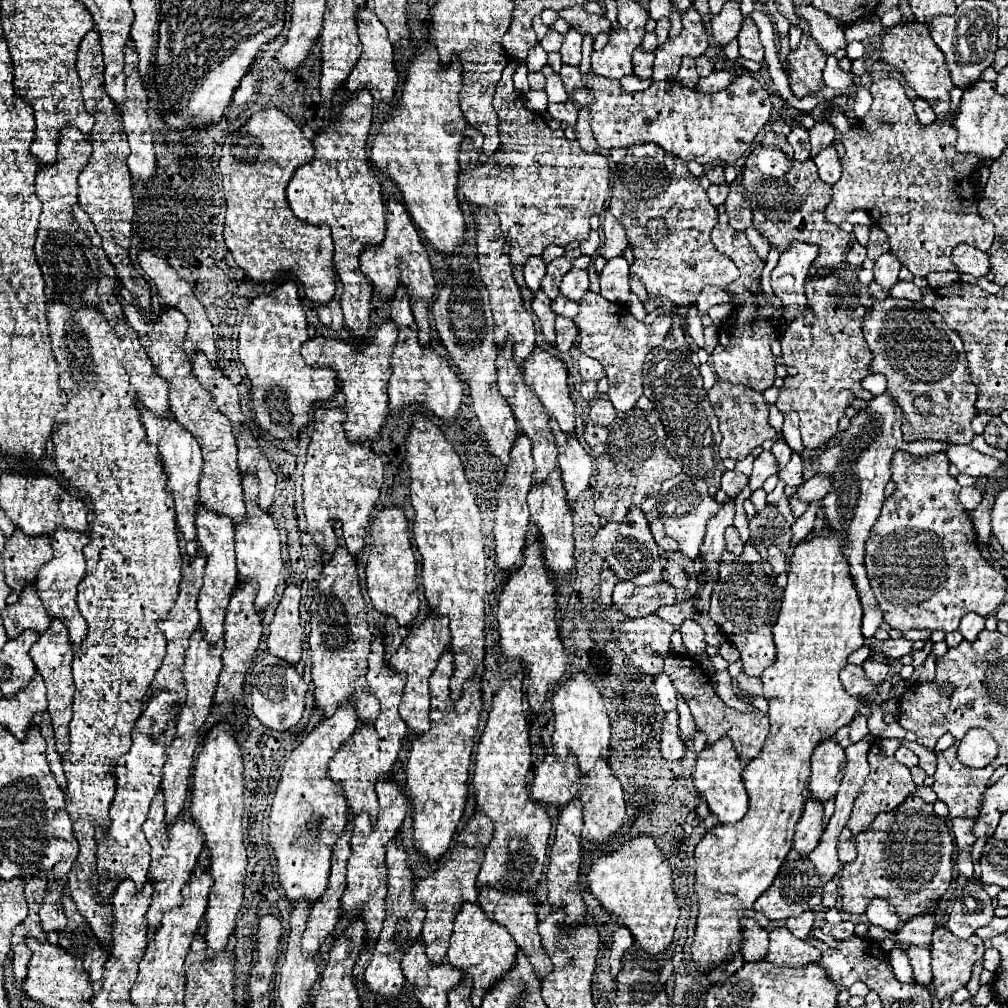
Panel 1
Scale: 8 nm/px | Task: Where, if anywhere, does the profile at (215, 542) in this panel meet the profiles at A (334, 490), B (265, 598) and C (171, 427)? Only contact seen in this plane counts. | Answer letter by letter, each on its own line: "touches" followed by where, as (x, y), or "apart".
A: apart
B: touches (235, 554)
C: touches (196, 527)

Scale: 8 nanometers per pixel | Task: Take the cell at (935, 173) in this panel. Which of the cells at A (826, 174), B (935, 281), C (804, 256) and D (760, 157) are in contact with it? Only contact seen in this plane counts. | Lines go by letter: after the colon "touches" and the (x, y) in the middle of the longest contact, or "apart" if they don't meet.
A: touches (840, 173)
B: touches (940, 271)
C: apart
D: touches (826, 207)

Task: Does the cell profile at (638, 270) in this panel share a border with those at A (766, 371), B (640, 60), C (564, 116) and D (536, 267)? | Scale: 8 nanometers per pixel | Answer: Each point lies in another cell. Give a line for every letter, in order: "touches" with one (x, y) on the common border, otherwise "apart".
A: touches (716, 247)
B: apart
C: apart
D: apart

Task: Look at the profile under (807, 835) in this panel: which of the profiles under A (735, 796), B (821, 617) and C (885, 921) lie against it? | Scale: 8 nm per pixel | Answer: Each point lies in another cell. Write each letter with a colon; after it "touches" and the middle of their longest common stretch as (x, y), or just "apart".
A: apart
B: touches (797, 822)
C: apart

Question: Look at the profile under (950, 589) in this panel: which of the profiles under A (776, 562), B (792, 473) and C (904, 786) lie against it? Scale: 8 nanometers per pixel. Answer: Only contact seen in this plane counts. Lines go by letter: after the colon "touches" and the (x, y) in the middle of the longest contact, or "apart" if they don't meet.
A: apart
B: apart
C: apart

